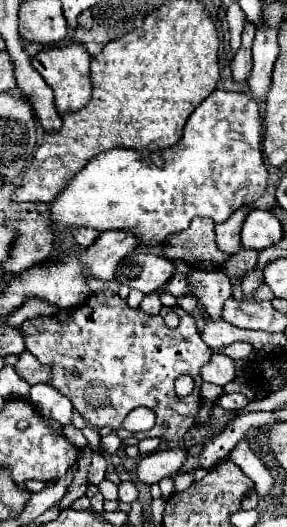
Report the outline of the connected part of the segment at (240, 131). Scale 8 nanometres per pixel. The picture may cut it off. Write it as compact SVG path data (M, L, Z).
M214 90L188 118L182 140L172 148L160 150L164 166L156 166L150 154L130 148L112 148L94 156L52 202L52 220L58 224L52 228L54 232L60 232L62 226L68 230L80 226L96 230L124 228L138 238L140 246L160 246L170 234L186 230L194 216L206 216L220 224L238 208L254 204L266 190L268 172L260 150L262 138L264 126L258 104L244 92Z

